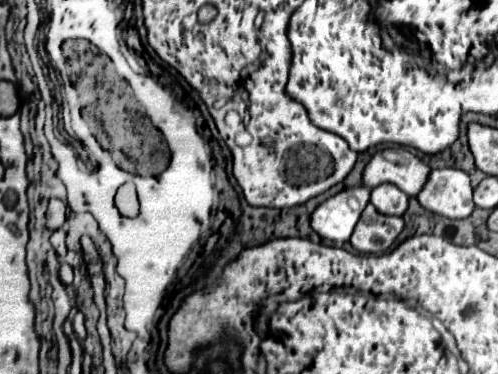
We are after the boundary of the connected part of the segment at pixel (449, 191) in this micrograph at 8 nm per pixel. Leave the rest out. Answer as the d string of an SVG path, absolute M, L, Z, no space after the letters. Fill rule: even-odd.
M441 168L429 174L425 188L419 192L417 200L423 208L431 210L433 214L463 220L469 218L475 210L473 204L473 188L469 176L457 168ZM445 180L445 186L439 188L439 182Z

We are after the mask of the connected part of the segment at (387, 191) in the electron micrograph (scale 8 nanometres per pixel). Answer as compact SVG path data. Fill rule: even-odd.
M381 184L371 190L371 204L377 212L387 216L403 216L407 210L407 200L409 196L393 184Z

